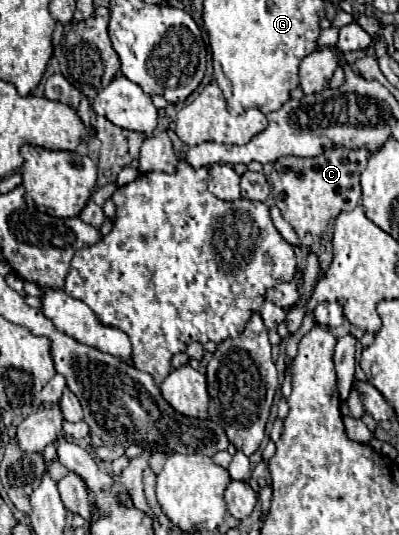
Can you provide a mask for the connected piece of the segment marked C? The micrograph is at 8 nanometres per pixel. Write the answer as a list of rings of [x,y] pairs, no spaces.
[[[329,147],[317,157],[281,157],[273,163],[271,171],[271,195],[273,205],[279,207],[283,219],[297,233],[301,247],[311,247],[319,243],[329,219],[337,217],[343,211],[353,211],[361,199],[359,177],[367,167],[369,149],[345,149]]]

